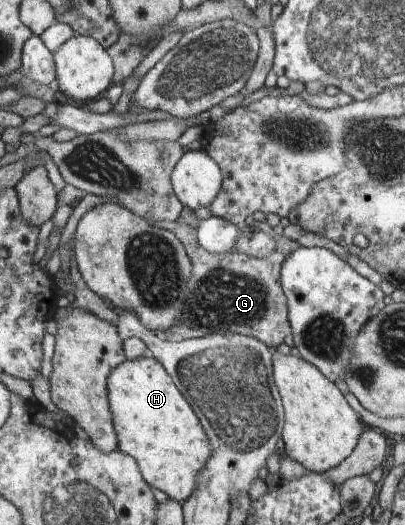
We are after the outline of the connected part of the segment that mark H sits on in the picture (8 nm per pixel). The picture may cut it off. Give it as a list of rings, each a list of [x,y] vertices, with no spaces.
[[[151,354],[135,361],[127,359],[109,375],[108,392],[113,412],[113,425],[119,437],[119,450],[132,455],[138,461],[147,483],[177,501],[186,501],[191,498],[197,489],[197,479],[201,471],[212,458],[213,448],[211,439],[201,425],[200,416],[197,415],[184,392],[173,381],[172,375],[169,375],[165,366]]]

